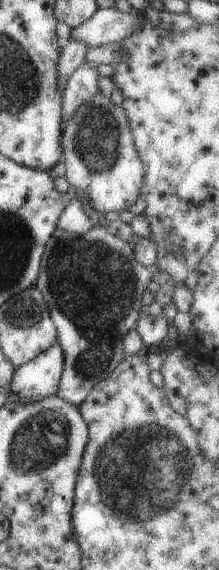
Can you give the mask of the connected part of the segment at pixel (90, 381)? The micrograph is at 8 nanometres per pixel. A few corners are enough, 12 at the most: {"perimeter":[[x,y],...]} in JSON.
{"perimeter":[[106,227],[56,228],[36,286],[79,406],[124,359],[156,273]]}

